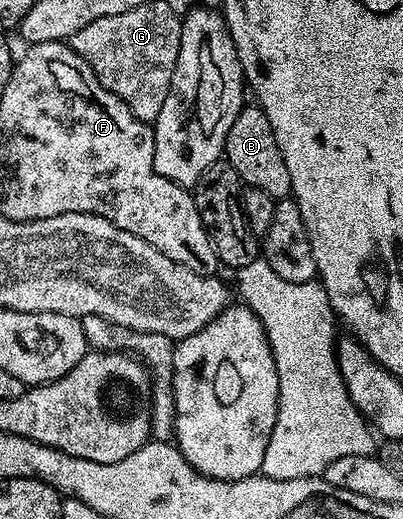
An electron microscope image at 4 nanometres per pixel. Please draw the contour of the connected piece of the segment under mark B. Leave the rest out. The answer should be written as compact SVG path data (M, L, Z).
M256 104L241 107L239 116L235 116L235 124L231 124L231 132L225 137L223 151L224 161L235 168L245 186L263 188L267 196L275 200L287 198L291 194L291 175L287 172L287 164L283 164L283 152L279 152L279 144L275 144L275 132L271 132L271 120Z

